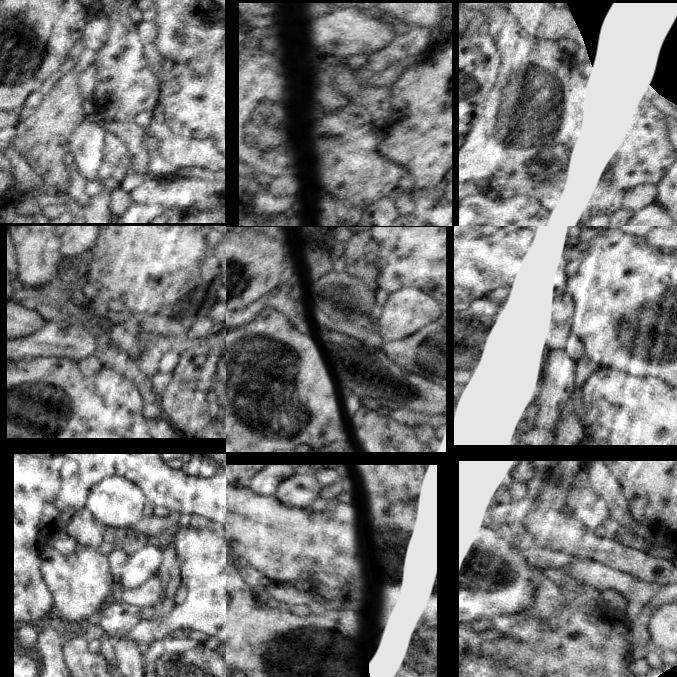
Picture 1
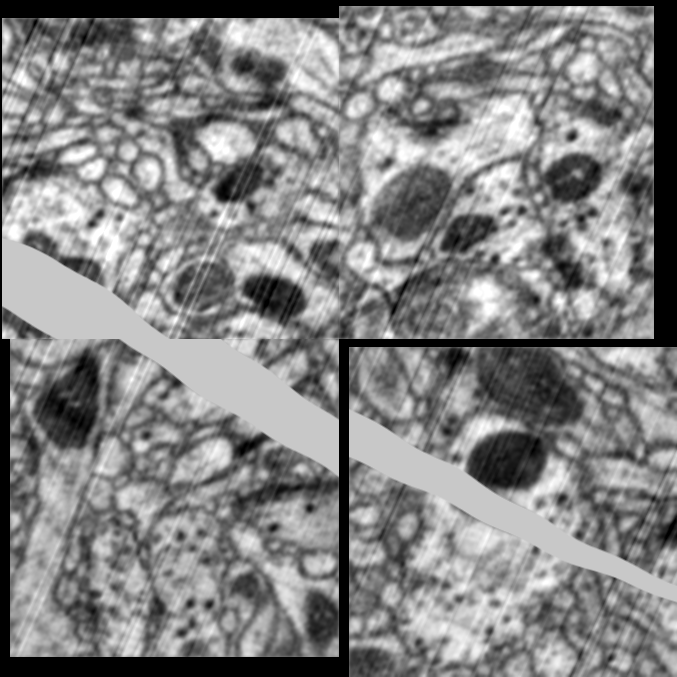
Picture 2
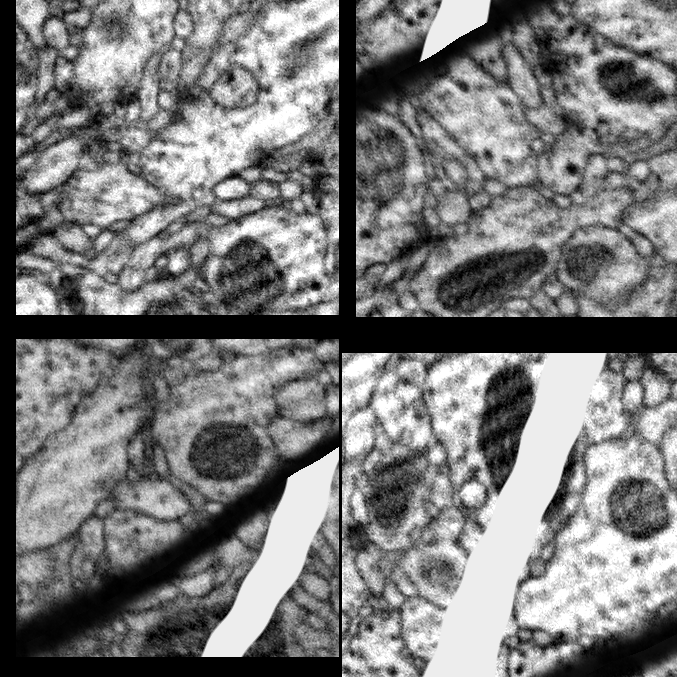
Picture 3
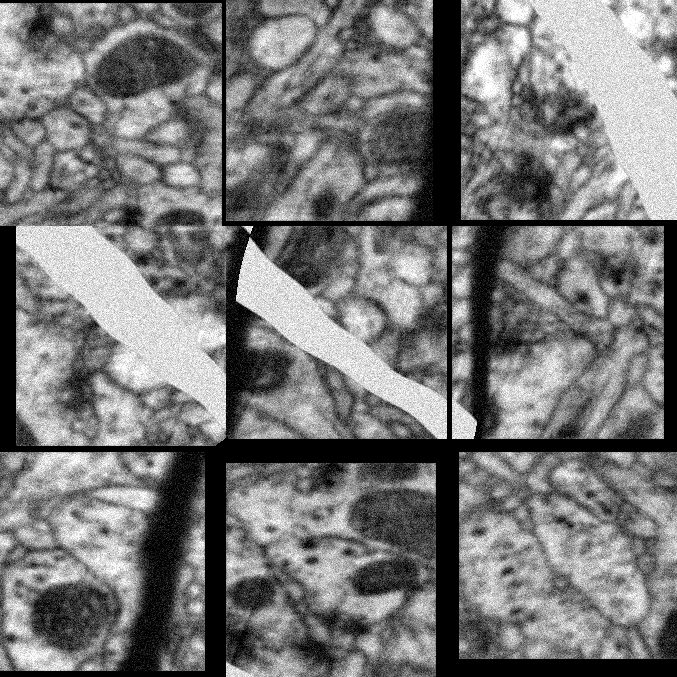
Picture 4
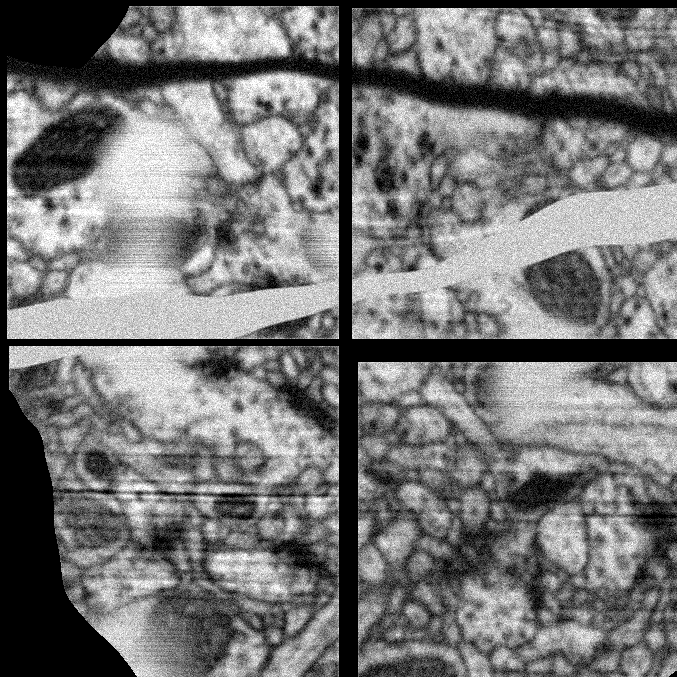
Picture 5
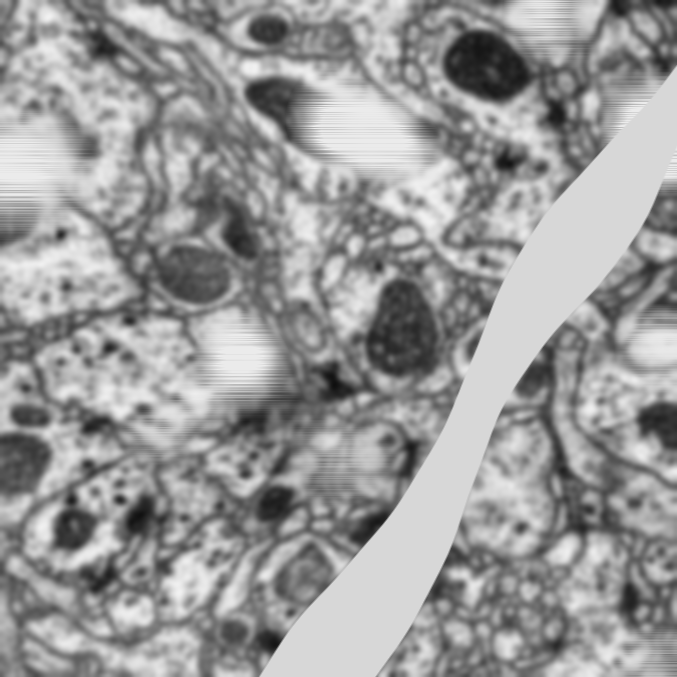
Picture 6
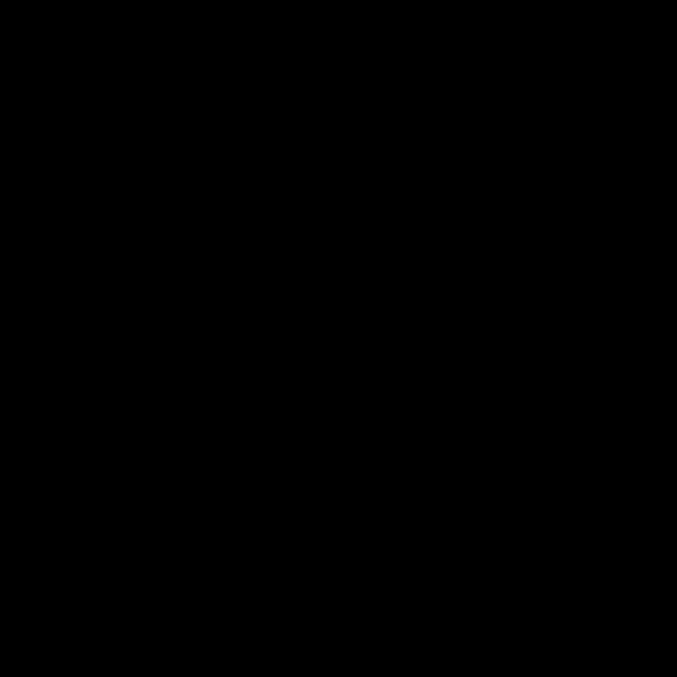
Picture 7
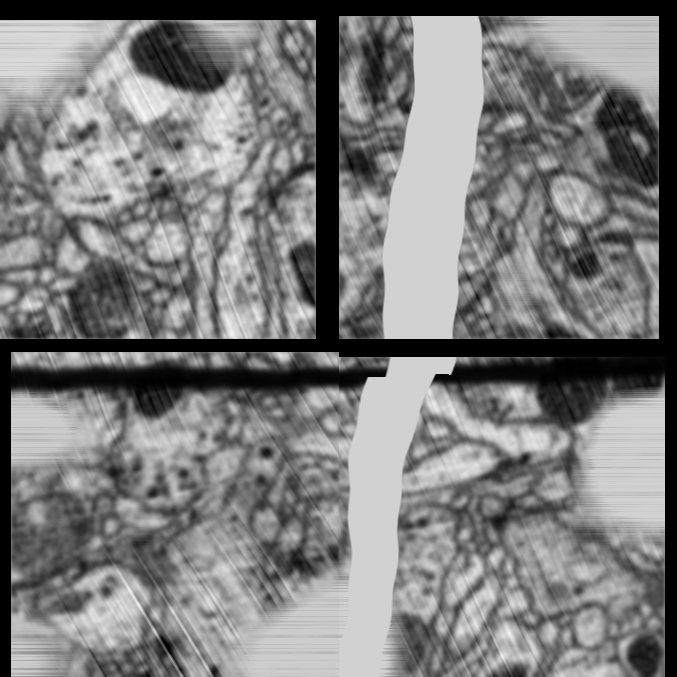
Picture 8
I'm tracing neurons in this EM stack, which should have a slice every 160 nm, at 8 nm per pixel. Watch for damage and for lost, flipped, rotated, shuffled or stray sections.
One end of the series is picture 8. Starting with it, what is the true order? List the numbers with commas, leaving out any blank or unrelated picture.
8, 2, 4, 1, 6, 3, 5

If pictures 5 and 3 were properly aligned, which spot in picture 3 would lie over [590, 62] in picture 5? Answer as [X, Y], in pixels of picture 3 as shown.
[422, 231]

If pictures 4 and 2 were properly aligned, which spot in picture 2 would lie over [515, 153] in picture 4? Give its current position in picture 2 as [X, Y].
[173, 44]

